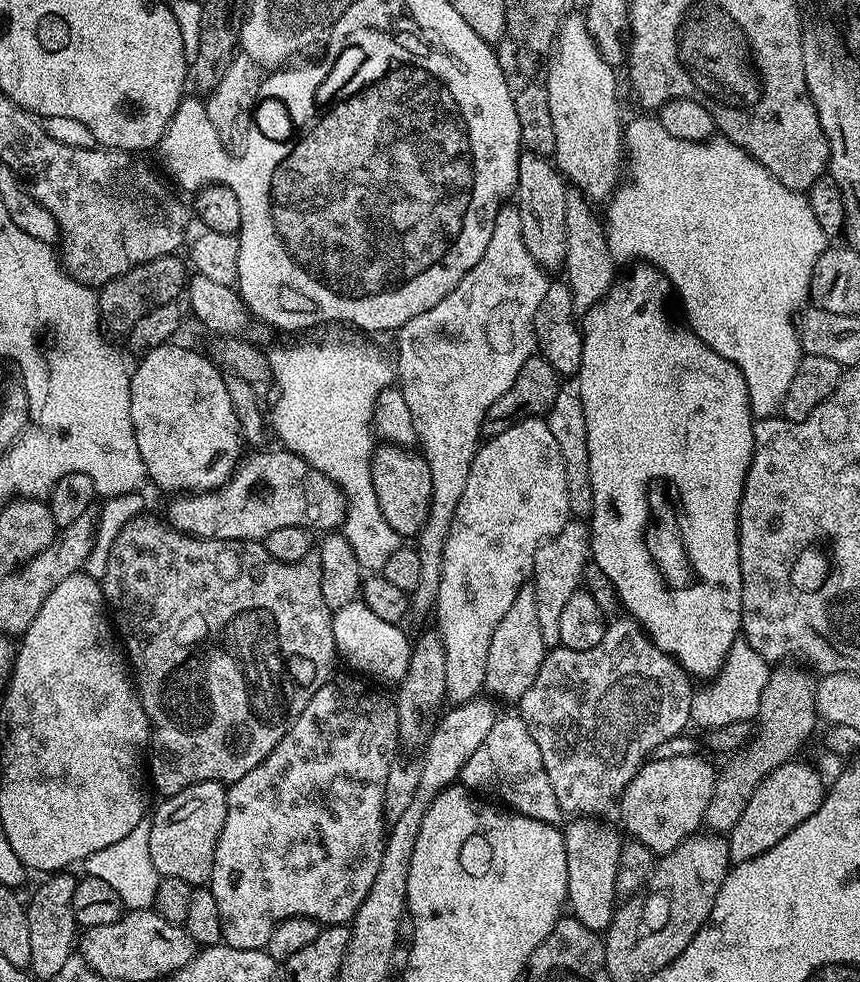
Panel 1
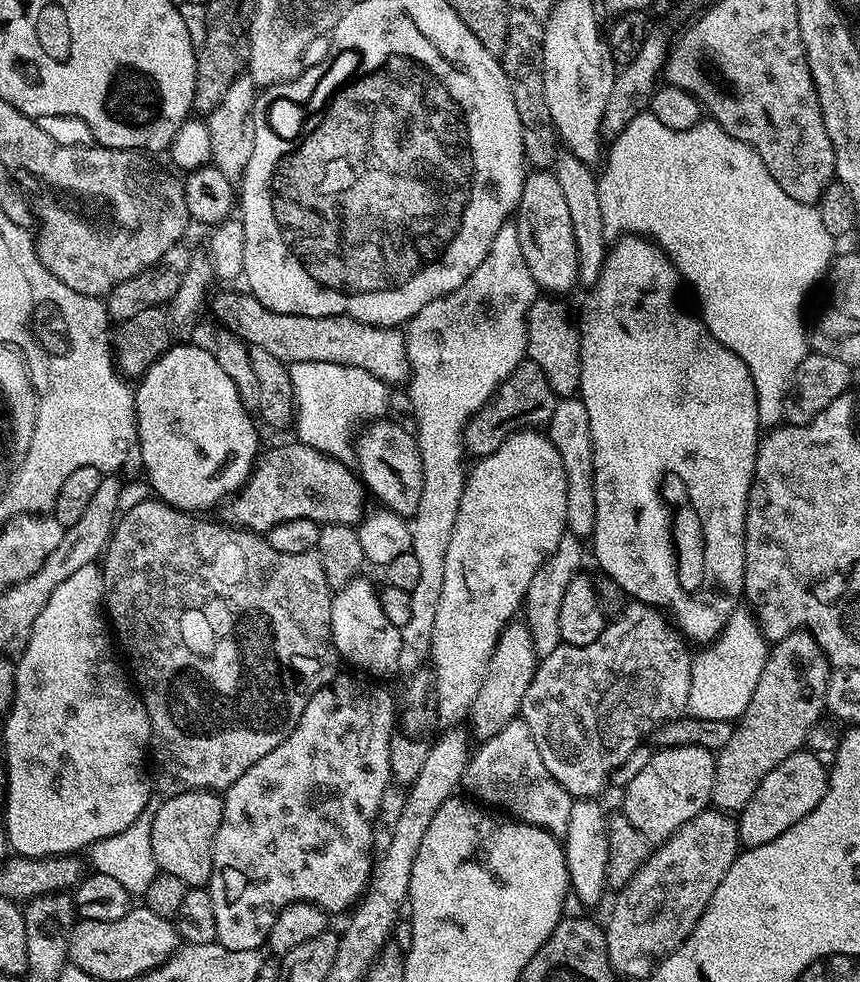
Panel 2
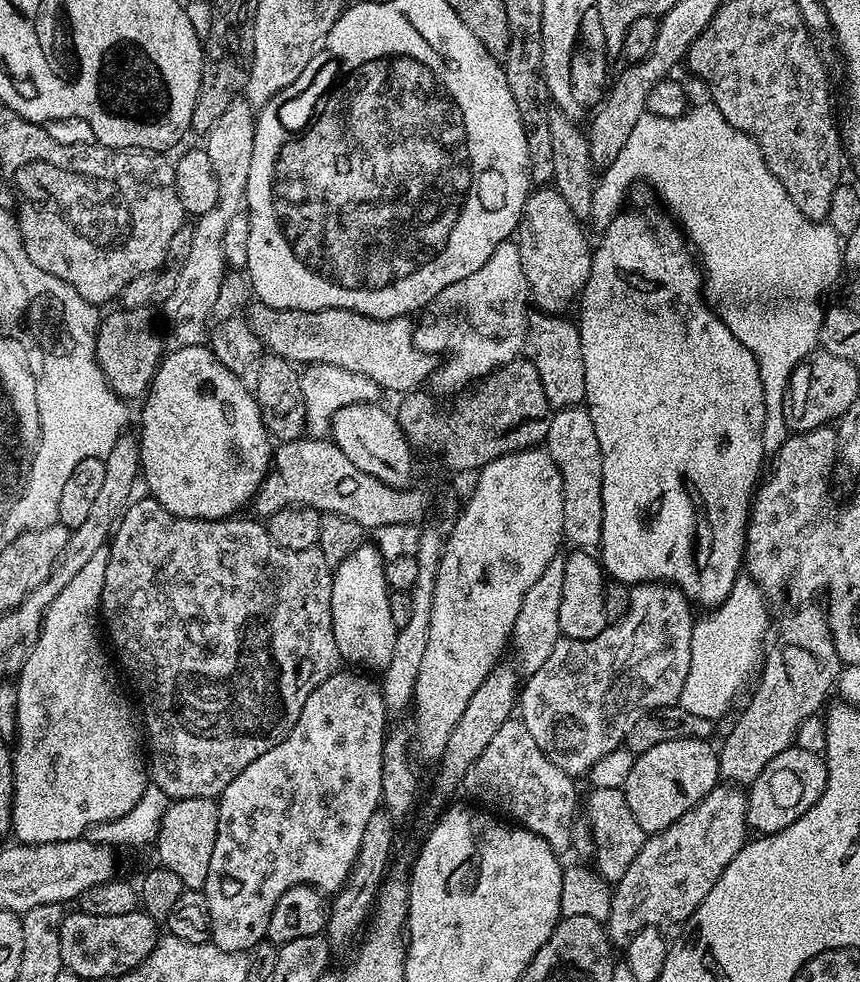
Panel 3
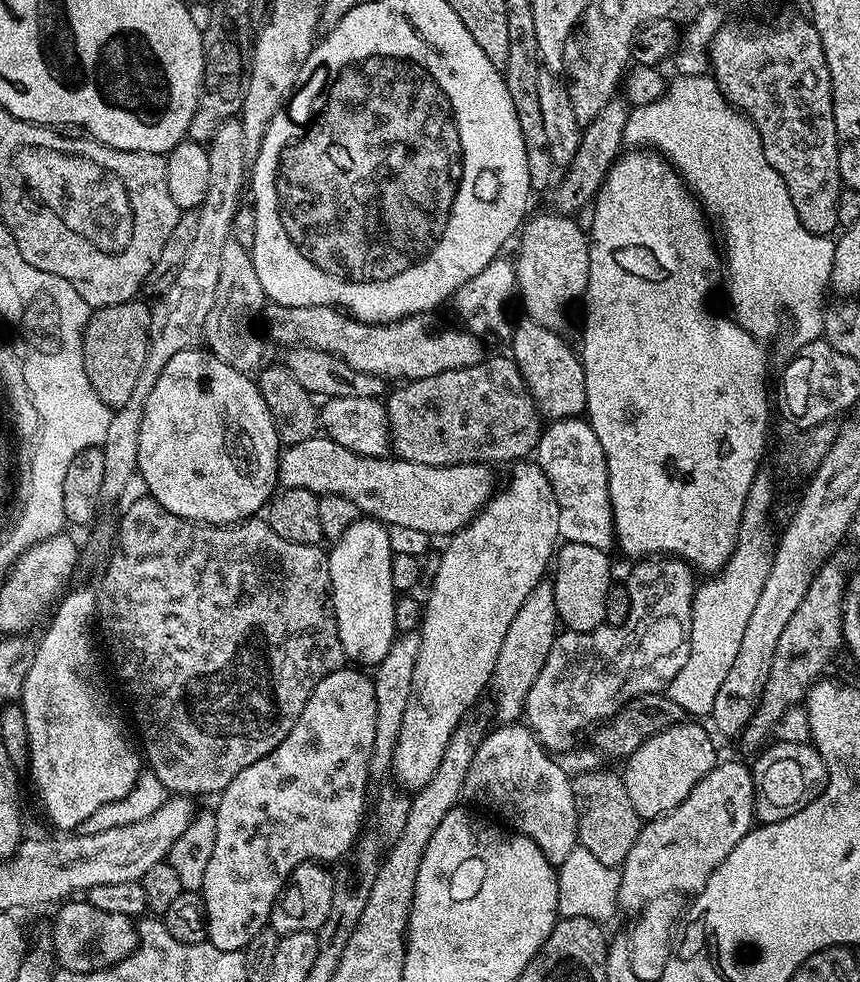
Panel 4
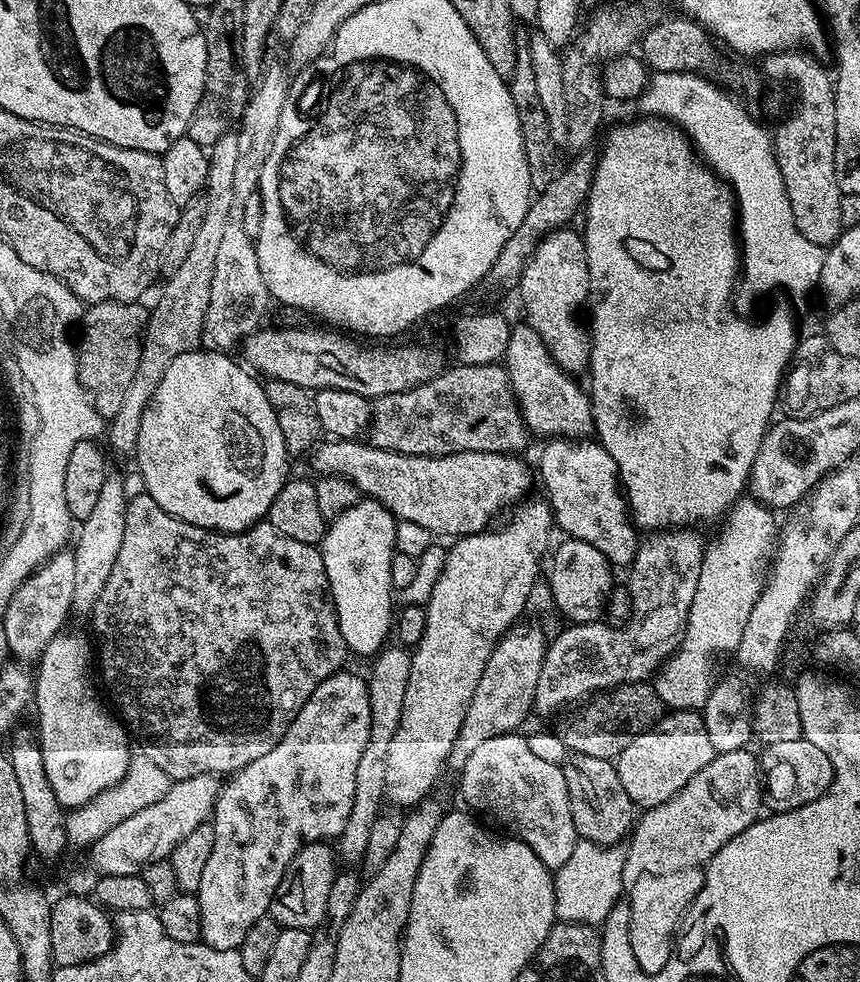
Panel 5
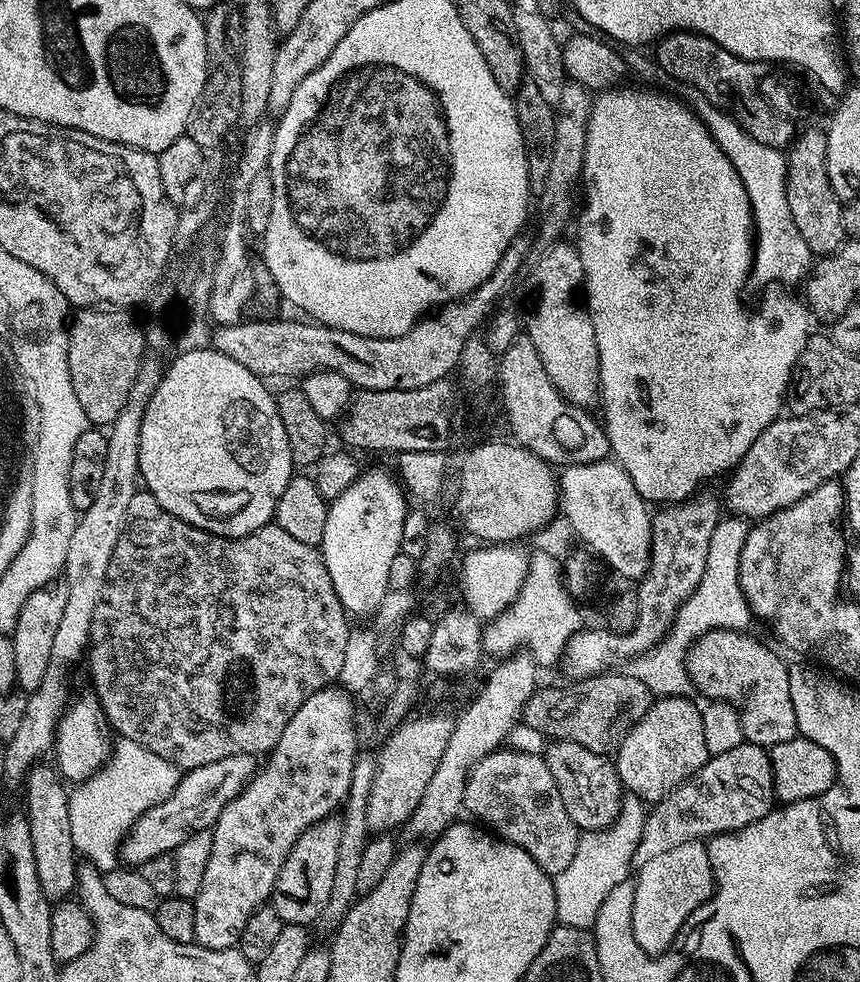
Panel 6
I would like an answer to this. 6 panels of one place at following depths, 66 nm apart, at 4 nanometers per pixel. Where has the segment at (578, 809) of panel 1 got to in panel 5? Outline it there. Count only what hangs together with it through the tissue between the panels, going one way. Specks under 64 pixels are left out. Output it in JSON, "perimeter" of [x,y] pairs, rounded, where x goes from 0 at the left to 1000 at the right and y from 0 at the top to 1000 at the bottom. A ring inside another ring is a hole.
{"perimeter":[[[803,537],[799,538],[779,538],[776,540],[763,540],[753,546],[743,551],[740,559],[740,567],[736,568],[733,577],[729,579],[730,591],[728,591],[728,598],[733,601],[733,609],[735,610],[735,628],[730,630],[728,635],[713,637],[706,633],[694,633],[691,635],[667,635],[662,634],[660,640],[656,640],[647,649],[641,649],[637,661],[633,667],[630,674],[630,686],[626,686],[626,703],[623,704],[623,715],[621,718],[624,726],[637,729],[641,725],[647,725],[650,721],[656,721],[659,717],[673,718],[676,715],[683,714],[685,711],[710,702],[723,699],[724,697],[743,697],[752,693],[755,690],[762,689],[769,681],[770,677],[786,663],[791,658],[791,651],[795,648],[798,642],[798,633],[802,625],[802,613],[807,613],[807,601],[812,601],[812,589],[816,585],[817,568],[821,557],[821,550],[813,546],[813,541],[806,540]]]}

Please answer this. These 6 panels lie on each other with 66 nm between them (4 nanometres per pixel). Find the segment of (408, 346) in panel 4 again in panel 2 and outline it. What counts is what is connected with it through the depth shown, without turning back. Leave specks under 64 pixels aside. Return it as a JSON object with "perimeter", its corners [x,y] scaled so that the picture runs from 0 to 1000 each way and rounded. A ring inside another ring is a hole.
{"perimeter":[[[286,295],[250,296],[244,305],[244,318],[245,314],[262,335],[273,339],[287,351],[313,357],[330,370],[379,368],[409,372],[435,381],[452,393],[466,392],[478,382],[470,341],[464,335],[423,330],[400,321],[326,321],[305,312]]]}

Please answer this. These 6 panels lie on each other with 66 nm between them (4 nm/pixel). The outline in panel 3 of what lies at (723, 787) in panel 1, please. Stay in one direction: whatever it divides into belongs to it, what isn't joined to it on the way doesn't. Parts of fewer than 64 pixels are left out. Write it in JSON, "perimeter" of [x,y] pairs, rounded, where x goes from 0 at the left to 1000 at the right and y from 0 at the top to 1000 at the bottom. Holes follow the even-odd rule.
{"perimeter":[[[949,613],[927,619],[930,620],[908,637],[902,653],[894,660],[892,657],[881,684],[884,693],[870,718],[852,735],[842,759],[836,759],[837,788],[848,799],[874,799],[891,784],[895,772],[922,761],[928,739],[945,732],[959,720],[963,704],[973,700],[979,677],[974,662],[970,662],[959,620]]]}

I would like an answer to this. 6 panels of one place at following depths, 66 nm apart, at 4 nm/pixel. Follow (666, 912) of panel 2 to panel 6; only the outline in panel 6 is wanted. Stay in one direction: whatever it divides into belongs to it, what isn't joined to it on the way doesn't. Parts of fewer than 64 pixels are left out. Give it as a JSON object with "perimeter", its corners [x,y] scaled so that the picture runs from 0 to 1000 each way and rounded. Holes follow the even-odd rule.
{"perimeter":[[[863,757],[844,768],[824,770],[801,794],[793,795],[778,811],[762,816],[749,832],[747,853],[742,857],[744,872],[773,868],[803,855],[822,856],[842,847],[881,837],[900,822],[898,804],[898,771],[884,758]]]}

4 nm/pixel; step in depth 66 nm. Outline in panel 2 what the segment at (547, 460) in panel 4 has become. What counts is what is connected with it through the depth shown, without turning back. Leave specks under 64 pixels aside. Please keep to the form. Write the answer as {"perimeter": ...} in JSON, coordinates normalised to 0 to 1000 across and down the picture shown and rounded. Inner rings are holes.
{"perimeter":[[[656,405],[648,410],[642,429],[635,433],[635,443],[638,448],[644,450],[644,454],[649,458],[649,462],[653,462],[653,475],[658,479],[658,532],[660,533],[660,542],[664,545],[676,548],[687,547],[691,540],[691,475],[688,474],[688,447],[686,446],[686,425],[681,423],[681,413],[674,408],[673,405]]]}

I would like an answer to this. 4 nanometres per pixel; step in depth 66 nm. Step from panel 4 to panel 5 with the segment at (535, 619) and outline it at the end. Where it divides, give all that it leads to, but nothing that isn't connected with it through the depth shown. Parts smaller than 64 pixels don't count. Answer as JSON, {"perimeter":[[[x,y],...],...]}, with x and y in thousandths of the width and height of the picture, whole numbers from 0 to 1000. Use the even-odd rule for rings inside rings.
{"perimeter":[[[610,633],[601,634],[599,637],[592,640],[591,643],[581,649],[580,654],[577,655],[577,660],[572,663],[570,670],[565,674],[565,682],[560,682],[560,690],[556,690],[556,699],[551,703],[551,711],[547,711],[547,719],[542,723],[542,731],[533,743],[533,752],[528,756],[526,767],[521,770],[521,778],[524,779],[524,781],[528,780],[527,783],[534,784],[540,782],[542,780],[542,772],[547,772],[547,768],[551,768],[553,761],[563,759],[570,752],[579,752],[590,745],[600,745],[601,742],[603,742],[603,737],[607,736],[614,728],[620,728],[621,718],[623,715],[623,704],[626,703],[626,686],[630,686],[630,674],[633,673],[633,667],[637,661],[638,653],[635,651],[635,648],[633,652],[633,644],[630,641],[622,640],[619,635],[609,634]]]}

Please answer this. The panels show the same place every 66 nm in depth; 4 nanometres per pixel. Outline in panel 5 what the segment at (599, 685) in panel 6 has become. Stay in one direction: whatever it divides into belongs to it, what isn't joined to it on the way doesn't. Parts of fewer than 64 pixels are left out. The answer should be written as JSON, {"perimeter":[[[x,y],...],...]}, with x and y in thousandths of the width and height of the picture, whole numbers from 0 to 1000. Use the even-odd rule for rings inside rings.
{"perimeter":[[[753,695],[743,697],[724,697],[705,705],[699,705],[685,712],[660,734],[651,745],[651,754],[662,762],[662,767],[671,770],[685,770],[686,772],[700,772],[701,774],[715,775],[717,770],[742,752],[752,741],[759,741],[764,733],[774,727],[773,717],[762,705],[759,698]]]}

